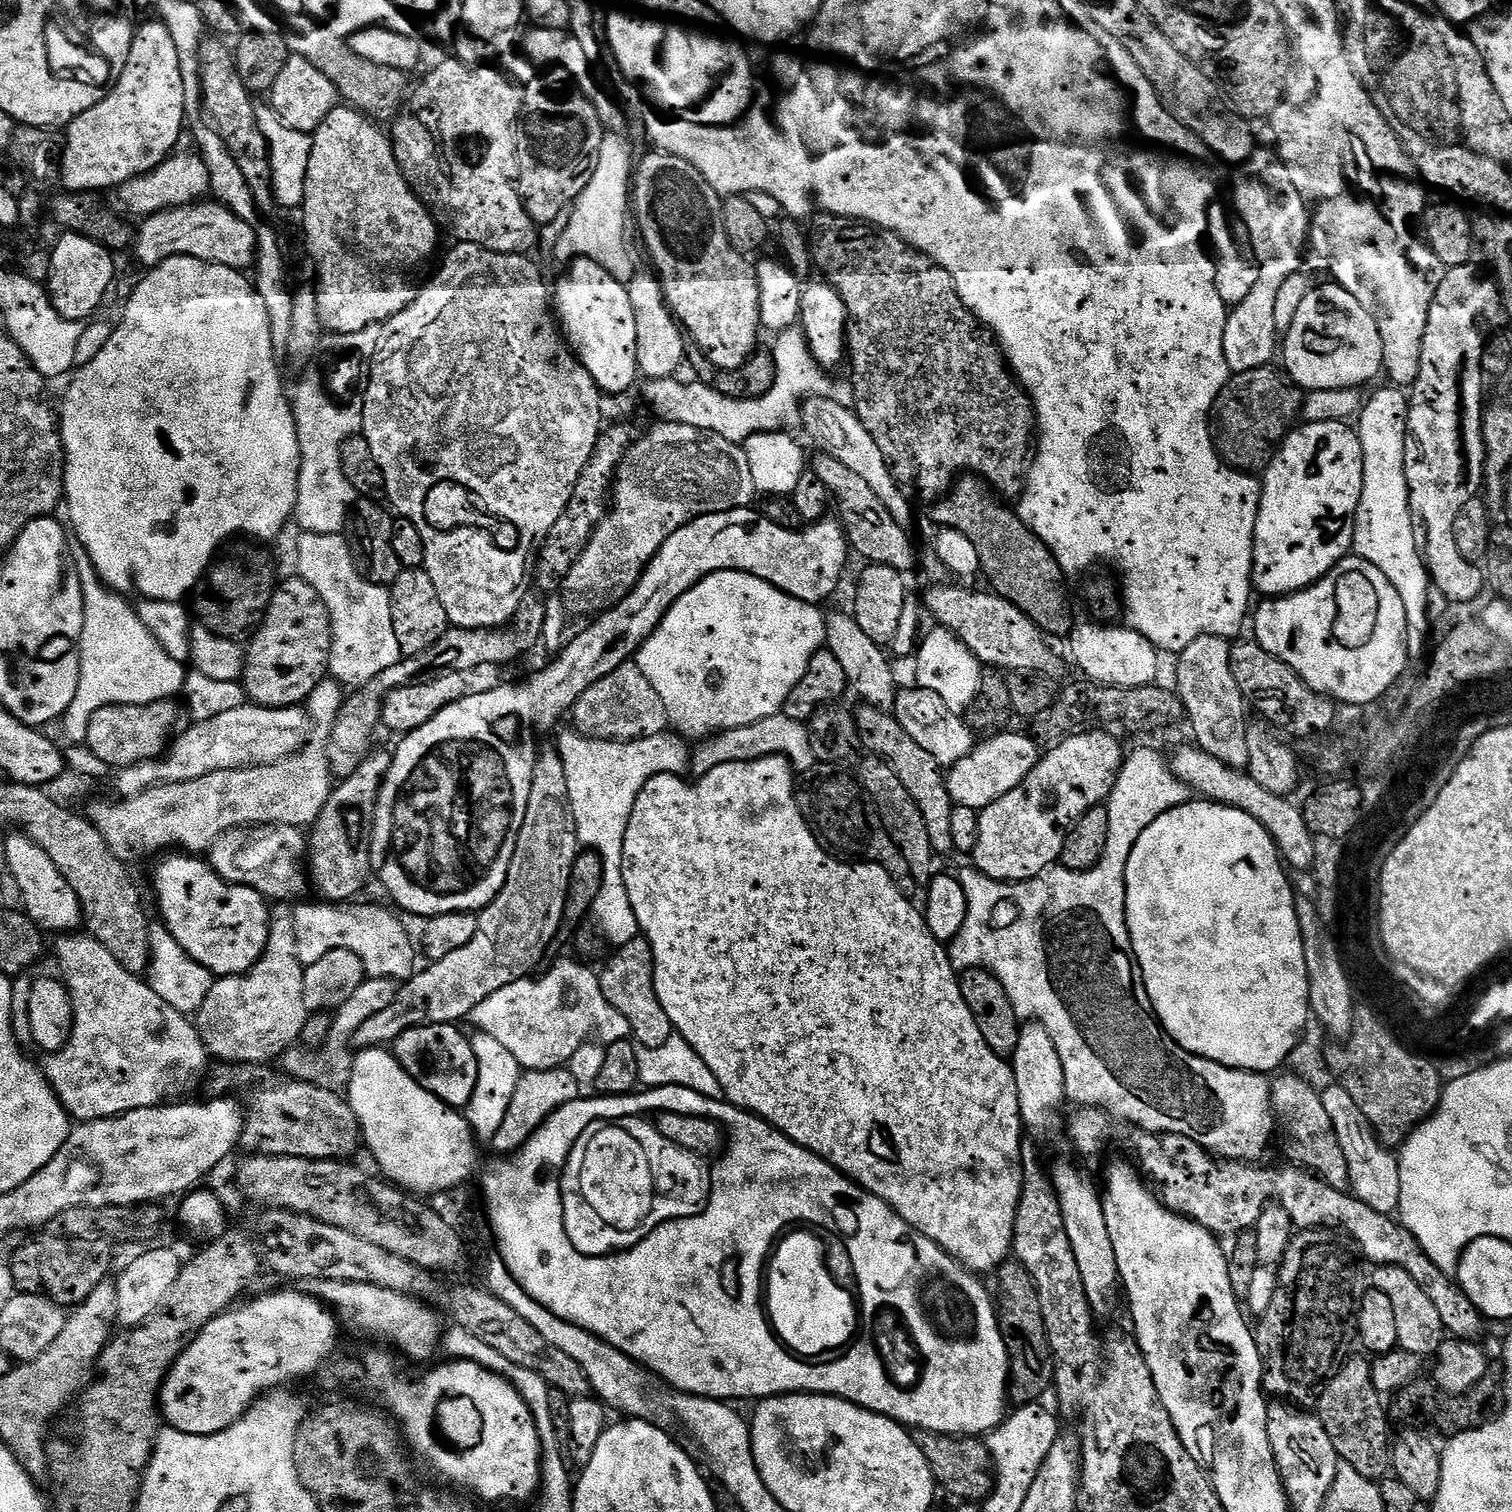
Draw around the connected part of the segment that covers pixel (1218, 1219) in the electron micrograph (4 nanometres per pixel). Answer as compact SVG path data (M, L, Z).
M1135 1129L1133 1133L1130 1138L1130 1148L1135 1158L1133 1161L1155 1186L1160 1202L1172 1212L1187 1216L1213 1235L1234 1236L1253 1229L1266 1205L1275 1201L1292 1219L1293 1229L1339 1230L1359 1249L1362 1256L1364 1251L1363 1259L1368 1259L1369 1265L1389 1264L1406 1270L1406 1274L1410 1274L1410 1278L1414 1278L1414 1282L1426 1290L1430 1302L1434 1302L1449 1337L1473 1342L1481 1339L1480 1331L1485 1321L1480 1311L1472 1305L1459 1283L1454 1282L1451 1275L1440 1272L1407 1228L1392 1216L1383 1216L1381 1212L1370 1210L1370 1206L1347 1191L1330 1186L1319 1176L1296 1166L1256 1168L1260 1166L1252 1162L1220 1161L1184 1135L1152 1133L1143 1129Z

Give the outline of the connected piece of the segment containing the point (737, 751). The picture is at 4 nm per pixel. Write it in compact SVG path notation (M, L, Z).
M784 713L751 723L750 726L731 728L699 741L691 751L689 771L693 777L705 776L710 770L738 761L754 761L766 756L786 756L798 768L809 767L814 760L807 725L800 720L788 718Z

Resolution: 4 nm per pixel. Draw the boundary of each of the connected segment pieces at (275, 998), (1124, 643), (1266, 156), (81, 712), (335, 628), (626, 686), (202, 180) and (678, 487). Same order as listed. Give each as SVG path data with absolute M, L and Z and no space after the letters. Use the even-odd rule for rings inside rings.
M288 902L275 903L269 909L266 950L262 958L243 976L215 979L196 1014L196 1025L205 1048L217 1061L238 1066L256 1066L258 1062L276 1059L298 1039L310 1015L305 1002L305 965L297 956L295 907Z
M1077 623L1067 637L1067 655L1085 672L1089 681L1110 688L1141 688L1147 684L1156 684L1156 675L1160 672L1161 653L1142 634L1132 628L1119 626L1101 626L1099 623Z
M1257 147L1247 161L1239 165L1235 169L1236 177L1232 180L1232 204L1231 207L1236 207L1235 215L1238 217L1239 223L1244 225L1244 231L1248 233L1248 243L1252 246L1252 254L1258 261L1258 271L1256 274L1256 281L1254 282L1254 290L1250 290L1250 294L1246 294L1246 298L1242 298L1240 304L1235 305L1228 313L1228 321L1224 330L1224 357L1228 363L1229 373L1235 374L1238 372L1245 372L1246 370L1254 370L1255 368L1262 368L1273 363L1272 355L1277 355L1278 352L1278 333L1276 330L1276 323L1274 322L1274 301L1278 298L1278 290L1282 286L1282 282L1286 282L1286 278L1293 276L1295 272L1301 271L1300 265L1300 251L1306 248L1306 241L1310 236L1310 208L1304 199L1298 194L1298 190L1294 190L1294 186L1290 182L1290 174L1284 169L1284 165L1280 163L1277 153L1271 147L1262 148Z
M88 558L76 564L80 575L84 625L80 639L80 677L78 694L62 717L64 732L74 743L83 745L88 739L90 718L98 710L114 704L149 704L179 697L188 676L185 665L178 663L146 630L136 614L135 607L127 604L123 595L111 591L101 580Z
M305 532L296 544L299 579L306 581L322 598L332 622L332 649L328 655L328 672L341 685L359 686L370 682L382 670L402 659L398 634L394 634L392 593L380 584L371 584L356 569L352 548L340 534Z
M634 662L618 666L614 674L606 674L602 682L594 682L590 690L578 698L572 707L570 720L573 720L575 731L590 739L632 741L650 738L669 731L666 706L658 698L658 690L650 686L646 674Z
M184 152L173 154L163 160L156 168L120 184L111 193L110 207L121 218L147 218L164 212L167 208L181 208L187 204L203 201L209 195L211 186L210 174L199 154Z
M656 422L641 440L640 437L633 439L628 452L616 468L608 515L602 523L596 525L590 542L564 580L562 599L565 609L573 617L587 618L608 612L618 602L622 602L630 590L634 590L638 578L644 573L644 567L652 561L654 554L658 554L662 542L666 542L674 530L682 530L686 522L694 522L694 518L699 516L747 508L757 496L754 477L750 475L750 462L746 462L746 454L741 445L694 426Z

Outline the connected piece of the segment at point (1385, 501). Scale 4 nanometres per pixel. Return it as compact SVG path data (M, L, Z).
M1395 386L1380 388L1371 397L1365 399L1364 407L1358 413L1358 431L1362 442L1362 458L1364 459L1364 485L1362 498L1358 502L1356 511L1356 525L1352 546L1359 559L1370 562L1398 590L1398 598L1402 598L1402 606L1406 610L1409 629L1424 628L1428 624L1428 611L1432 608L1434 585L1428 569L1424 567L1424 557L1418 547L1418 532L1414 527L1410 498L1408 497L1408 483L1404 469L1404 456L1410 447L1408 435L1408 401L1409 397Z

